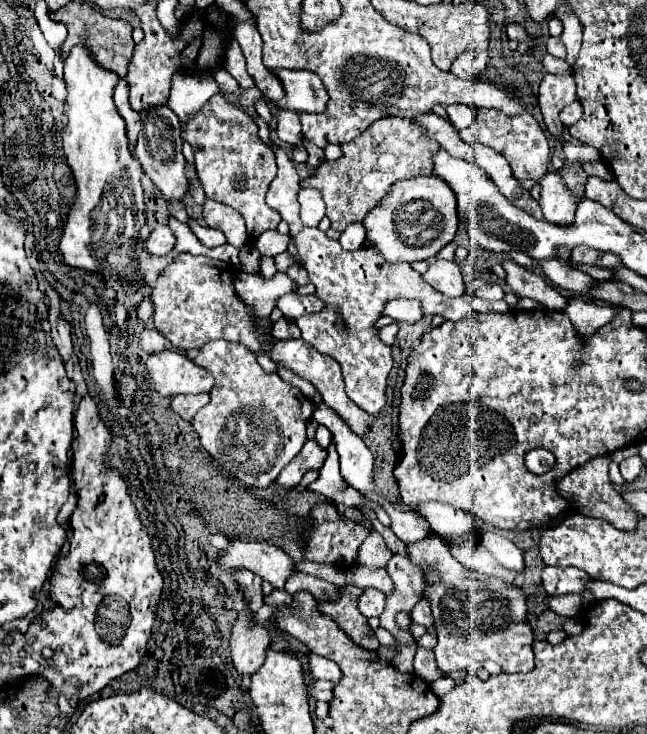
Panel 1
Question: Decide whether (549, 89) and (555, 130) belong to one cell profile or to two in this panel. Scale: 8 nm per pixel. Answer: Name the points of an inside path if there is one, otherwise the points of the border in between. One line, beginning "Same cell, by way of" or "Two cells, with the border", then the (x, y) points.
Same cell, by way of (548, 109)

